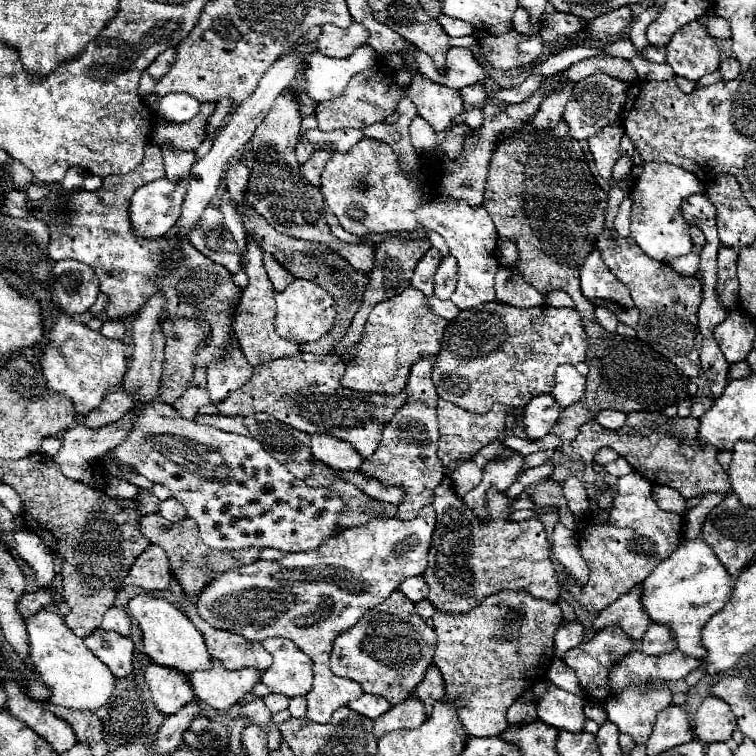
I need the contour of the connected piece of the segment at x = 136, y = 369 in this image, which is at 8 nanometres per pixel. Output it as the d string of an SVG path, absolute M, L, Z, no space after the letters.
M158 291L138 311L130 325L134 353L122 387L128 391L138 389L140 401L136 407L142 409L142 415L136 419L128 439L114 447L114 455L130 463L150 481L166 485L198 523L200 537L208 547L274 547L286 553L318 547L336 529L336 519L344 509L340 497L330 489L308 487L302 479L296 479L288 467L264 451L256 439L200 425L180 417L172 405L154 401L164 361L166 339L160 319L164 311L166 295Z

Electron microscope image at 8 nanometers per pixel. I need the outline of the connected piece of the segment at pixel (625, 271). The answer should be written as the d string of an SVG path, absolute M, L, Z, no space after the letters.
M602 231L598 235L596 249L602 253L610 271L626 283L632 293L636 309L640 311L640 323L636 327L638 337L658 353L666 355L688 377L698 377L702 369L698 359L702 345L702 335L698 331L698 307L702 301L700 281L696 277L682 277L666 263L650 259L630 237L606 235L606 231Z

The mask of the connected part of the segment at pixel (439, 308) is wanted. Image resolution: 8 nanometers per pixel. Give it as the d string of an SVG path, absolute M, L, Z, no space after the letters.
M434 295L428 299L428 305L430 305L440 317L444 317L444 319L448 319L448 321L454 321L456 315L460 313L460 309L454 307L452 301L440 301L440 299L436 299Z

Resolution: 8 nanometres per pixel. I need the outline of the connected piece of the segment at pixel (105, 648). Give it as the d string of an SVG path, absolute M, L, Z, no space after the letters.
M94 631L84 639L86 647L104 663L116 677L126 677L132 671L134 643L114 631Z

